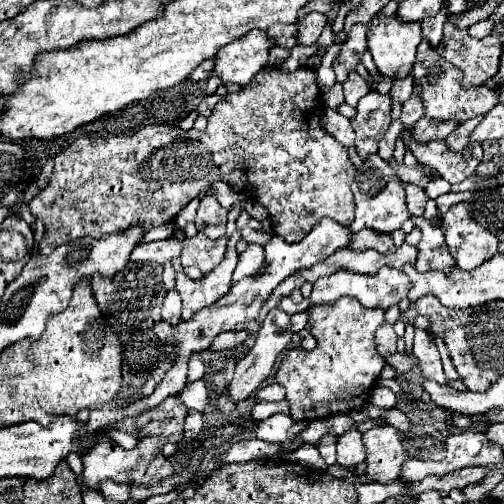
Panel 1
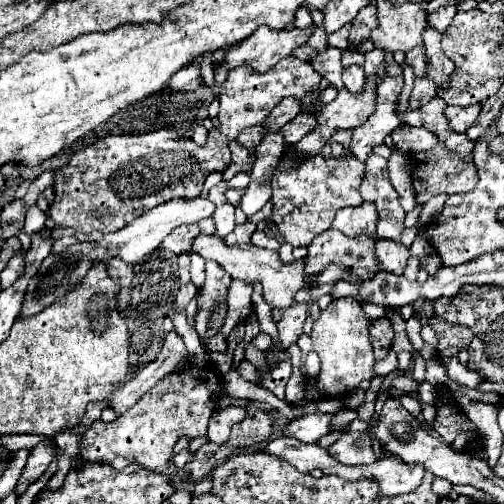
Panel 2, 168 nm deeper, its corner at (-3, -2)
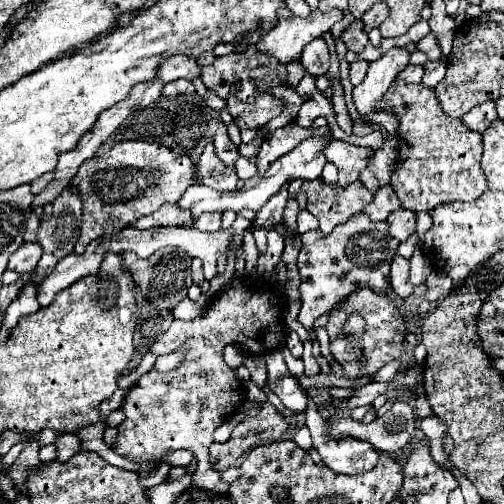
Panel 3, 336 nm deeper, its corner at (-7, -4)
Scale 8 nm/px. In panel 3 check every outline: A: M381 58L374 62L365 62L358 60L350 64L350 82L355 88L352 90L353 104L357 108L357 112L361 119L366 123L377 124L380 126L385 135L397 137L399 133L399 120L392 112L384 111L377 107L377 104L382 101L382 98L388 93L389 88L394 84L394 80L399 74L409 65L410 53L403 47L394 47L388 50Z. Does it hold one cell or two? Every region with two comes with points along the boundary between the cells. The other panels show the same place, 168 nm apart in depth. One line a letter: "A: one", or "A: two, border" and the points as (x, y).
A: two, border (369, 62), (363, 79), (354, 86)

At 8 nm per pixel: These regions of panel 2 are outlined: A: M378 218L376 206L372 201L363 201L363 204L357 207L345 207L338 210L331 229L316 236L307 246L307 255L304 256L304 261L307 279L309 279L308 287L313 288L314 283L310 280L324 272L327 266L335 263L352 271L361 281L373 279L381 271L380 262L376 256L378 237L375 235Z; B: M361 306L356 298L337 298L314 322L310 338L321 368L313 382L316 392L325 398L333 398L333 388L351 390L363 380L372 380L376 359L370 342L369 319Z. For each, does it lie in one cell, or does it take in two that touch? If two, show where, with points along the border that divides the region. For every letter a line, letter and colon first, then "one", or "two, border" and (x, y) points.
A: two, border (331, 229), (338, 229), (348, 236), (358, 236), (364, 233), (374, 236)
B: one

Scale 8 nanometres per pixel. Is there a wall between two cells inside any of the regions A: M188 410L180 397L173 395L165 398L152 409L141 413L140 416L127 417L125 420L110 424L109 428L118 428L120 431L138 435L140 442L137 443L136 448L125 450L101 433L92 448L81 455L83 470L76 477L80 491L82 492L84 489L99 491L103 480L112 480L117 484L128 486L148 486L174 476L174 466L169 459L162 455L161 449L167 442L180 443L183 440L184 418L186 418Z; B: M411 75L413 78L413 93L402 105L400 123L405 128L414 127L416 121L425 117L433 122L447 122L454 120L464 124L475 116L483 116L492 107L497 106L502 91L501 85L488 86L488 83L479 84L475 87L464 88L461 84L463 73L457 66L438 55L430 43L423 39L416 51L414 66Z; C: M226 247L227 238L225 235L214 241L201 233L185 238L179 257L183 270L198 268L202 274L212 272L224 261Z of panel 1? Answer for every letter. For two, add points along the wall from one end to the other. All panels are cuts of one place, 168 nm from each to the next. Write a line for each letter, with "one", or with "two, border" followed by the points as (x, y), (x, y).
A: one
B: two, border (413, 93), (422, 101), (425, 116)
C: one

